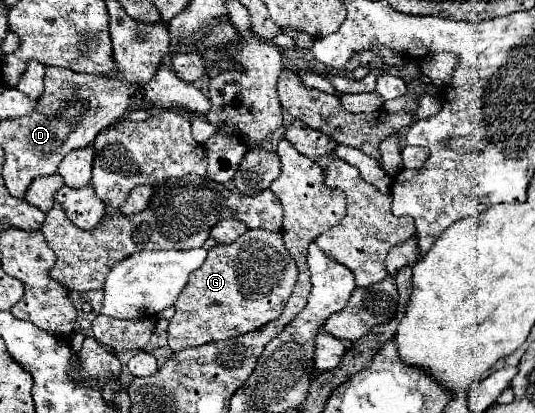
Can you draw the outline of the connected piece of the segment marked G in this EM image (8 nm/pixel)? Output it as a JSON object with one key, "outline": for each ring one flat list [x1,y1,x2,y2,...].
{"outline":[[249,229,245,235,241,235,237,241,229,245,215,245,213,249,209,249,205,263,191,273,189,283,185,285,185,289,181,291,175,303,177,311,169,321,169,329,167,329,169,347,173,351,181,351,181,349,205,345,211,341,225,341,263,327,265,323,281,315,287,303,287,297,295,287,295,281,297,281,297,265,283,245,281,231]]}

